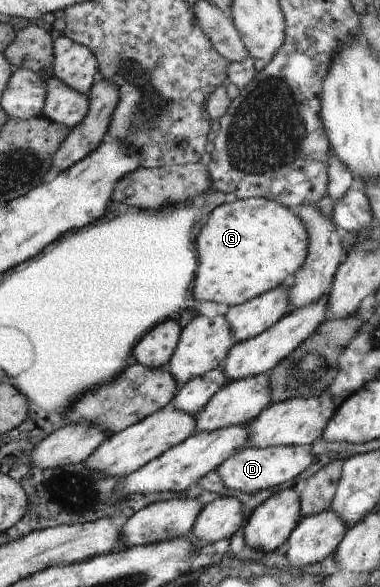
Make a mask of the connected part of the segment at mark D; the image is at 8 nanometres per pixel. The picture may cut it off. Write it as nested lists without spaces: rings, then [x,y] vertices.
[[[312,446],[247,447],[223,461],[216,471],[225,488],[229,488],[230,491],[233,489],[240,493],[255,494],[295,479],[308,469],[313,461]]]

